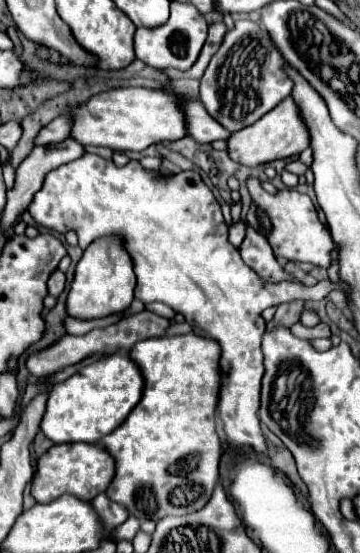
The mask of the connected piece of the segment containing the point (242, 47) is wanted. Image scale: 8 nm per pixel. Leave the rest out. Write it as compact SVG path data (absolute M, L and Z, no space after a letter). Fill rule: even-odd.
M250 19L236 21L234 29L224 35L220 49L200 81L200 101L220 125L232 133L240 131L256 123L292 93L292 79L286 75L284 67L284 57L280 57L280 51L272 45L272 39L264 33L260 23Z

